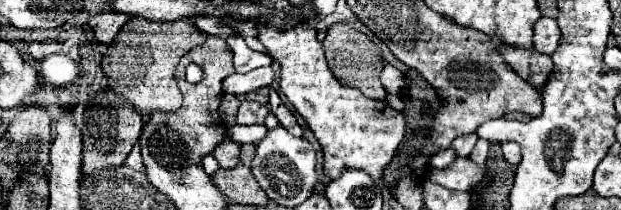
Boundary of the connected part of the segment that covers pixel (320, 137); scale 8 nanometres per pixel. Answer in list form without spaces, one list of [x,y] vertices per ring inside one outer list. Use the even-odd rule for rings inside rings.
[[[300,22],[288,30],[276,30],[272,26],[258,26],[258,38],[266,46],[268,56],[280,64],[280,88],[308,122],[316,140],[324,152],[324,174],[332,180],[342,176],[342,170],[364,170],[374,180],[382,176],[382,170],[390,164],[398,144],[404,138],[406,120],[404,114],[392,106],[366,98],[362,92],[342,86],[330,72],[324,58],[322,44],[316,38],[316,30],[308,22]]]

